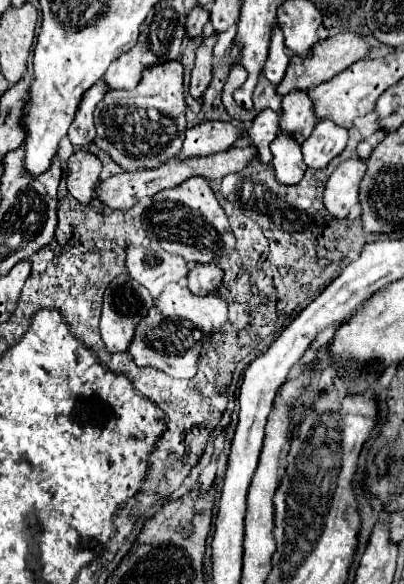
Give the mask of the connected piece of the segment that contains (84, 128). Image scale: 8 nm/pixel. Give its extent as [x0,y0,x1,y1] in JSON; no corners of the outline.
[68,79,108,147]

